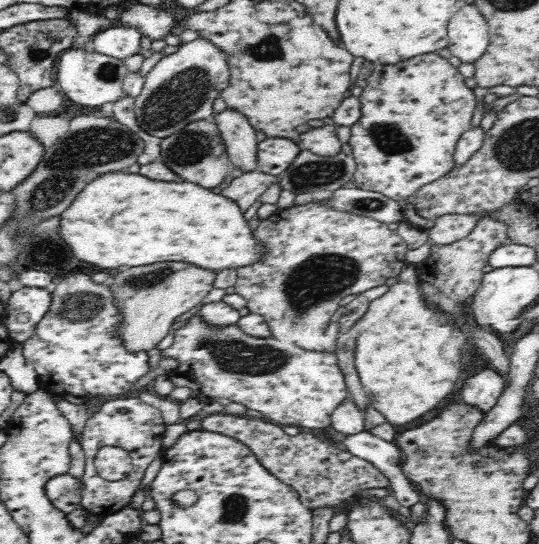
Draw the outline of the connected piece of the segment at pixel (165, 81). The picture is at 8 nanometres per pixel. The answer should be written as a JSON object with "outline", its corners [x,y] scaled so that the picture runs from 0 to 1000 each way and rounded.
{"outline":[[[362,72],[325,97],[302,103],[267,142],[265,164],[250,180],[252,228],[299,257],[362,221],[391,217],[395,182],[425,154],[419,101],[393,79]]]}

